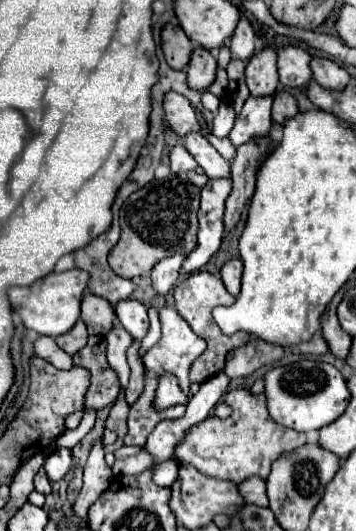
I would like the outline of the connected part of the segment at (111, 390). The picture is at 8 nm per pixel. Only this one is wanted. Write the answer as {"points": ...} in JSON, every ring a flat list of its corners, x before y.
{"points":[[90,337,86,347,82,347,74,355,74,365,80,365,90,371,90,389,86,395,86,407,88,409,102,409,106,405,112,405,120,393,118,377,110,369,106,361,106,341,104,337]]}

